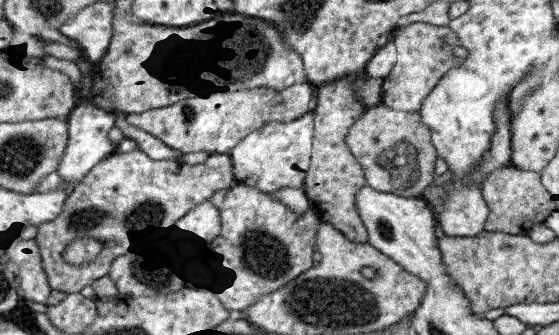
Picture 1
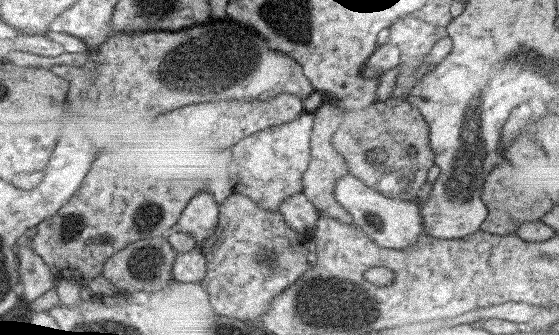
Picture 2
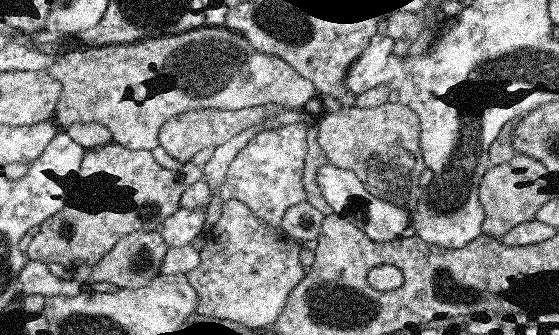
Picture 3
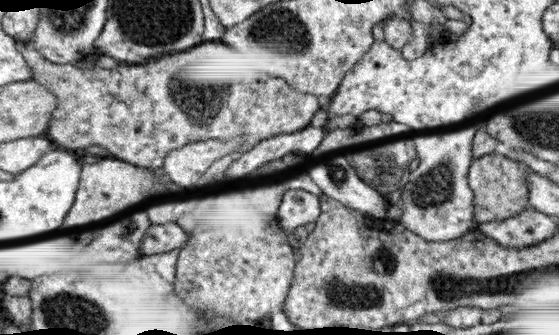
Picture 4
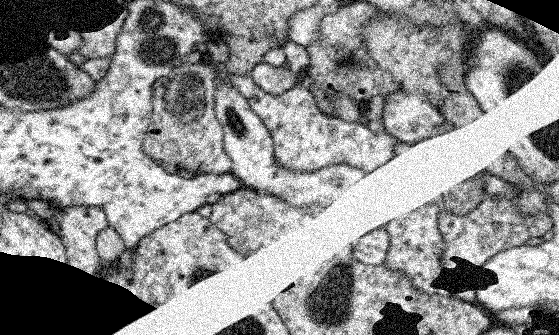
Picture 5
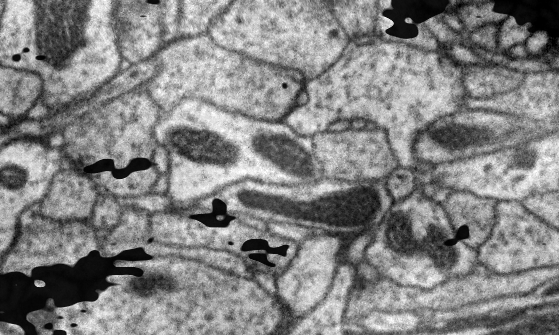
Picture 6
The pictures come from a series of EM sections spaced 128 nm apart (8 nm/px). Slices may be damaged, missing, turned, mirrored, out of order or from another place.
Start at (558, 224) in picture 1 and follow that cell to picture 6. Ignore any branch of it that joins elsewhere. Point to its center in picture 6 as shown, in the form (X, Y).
(536, 167)

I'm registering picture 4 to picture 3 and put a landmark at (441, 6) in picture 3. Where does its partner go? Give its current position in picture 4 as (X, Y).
(445, 20)

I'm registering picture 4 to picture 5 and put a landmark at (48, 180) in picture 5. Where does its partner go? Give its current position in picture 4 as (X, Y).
(469, 61)

